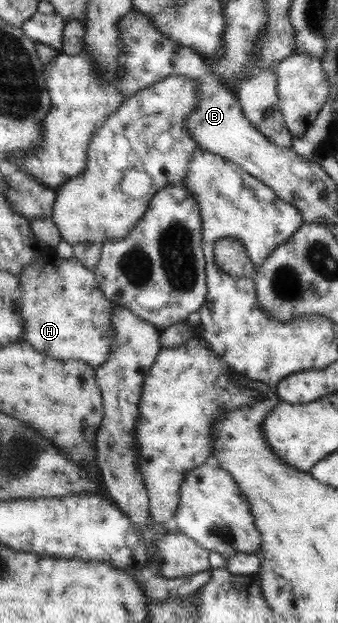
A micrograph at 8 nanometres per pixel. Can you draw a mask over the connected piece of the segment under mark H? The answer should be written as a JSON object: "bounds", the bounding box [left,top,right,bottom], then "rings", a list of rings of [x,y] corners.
{"bounds":[17,250,112,368],"rings":[[[43,250],[17,276],[21,302],[18,314],[23,318],[22,340],[36,352],[58,360],[81,360],[96,368],[111,351],[112,303],[97,287],[93,271],[84,268],[74,256],[62,260],[52,250]]]}

